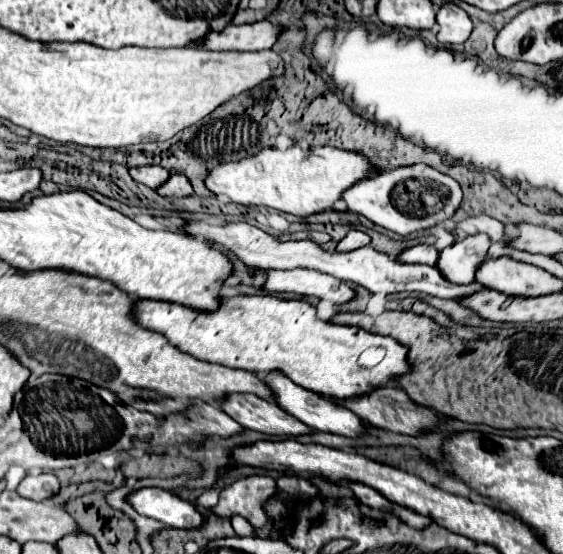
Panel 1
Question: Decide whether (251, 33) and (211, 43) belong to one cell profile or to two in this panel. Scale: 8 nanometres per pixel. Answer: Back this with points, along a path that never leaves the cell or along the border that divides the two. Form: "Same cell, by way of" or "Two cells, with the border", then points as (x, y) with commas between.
Same cell, by way of (243, 41)

